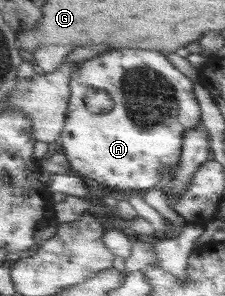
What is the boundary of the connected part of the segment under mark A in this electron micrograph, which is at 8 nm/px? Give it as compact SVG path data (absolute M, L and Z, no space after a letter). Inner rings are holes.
M118 49L110 53L102 53L94 57L78 69L70 79L70 99L65 113L64 127L57 141L60 141L62 155L66 157L70 169L74 171L64 174L43 172L39 177L45 191L68 194L76 198L84 198L86 185L83 181L98 181L106 187L120 191L143 193L157 188L165 182L164 176L174 171L180 161L182 143L186 131L200 125L200 106L194 95L194 83L175 68L165 55L158 51L142 51L142 49ZM88 89L104 89L114 101L114 107L107 113L95 114L84 104Z

